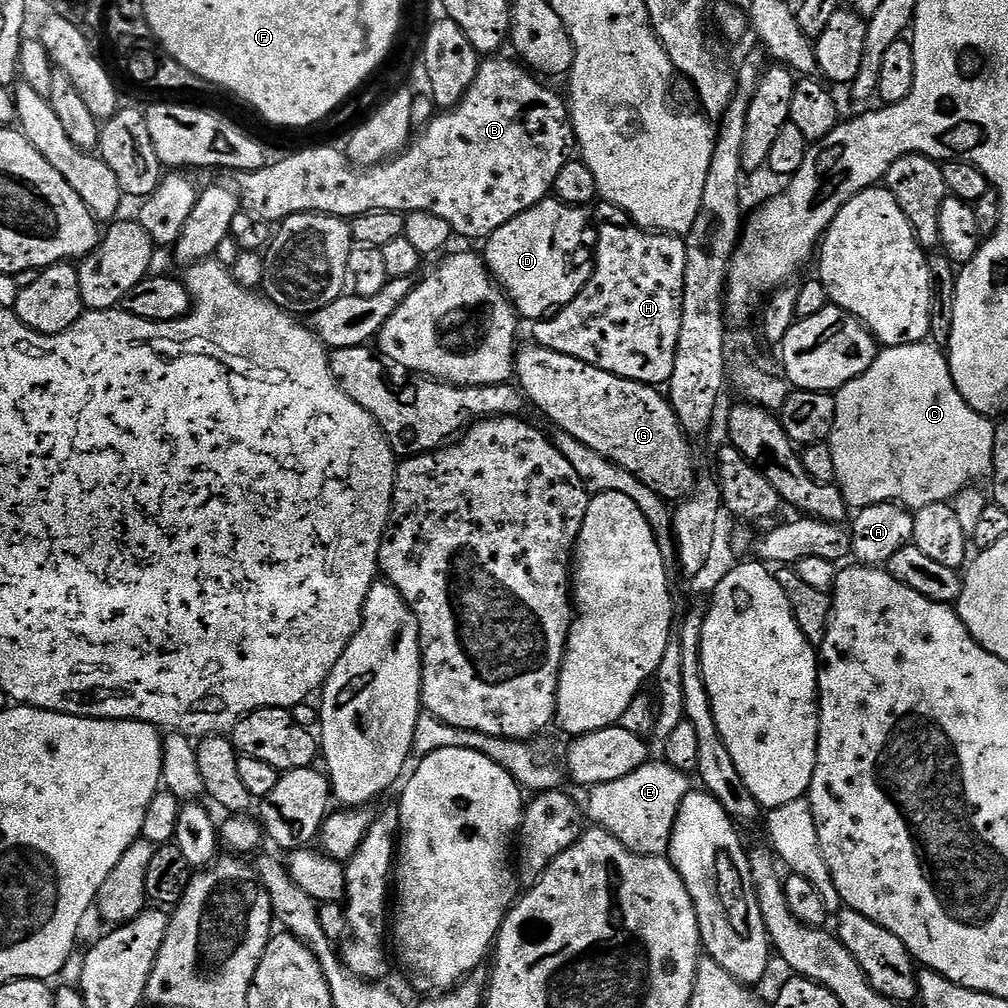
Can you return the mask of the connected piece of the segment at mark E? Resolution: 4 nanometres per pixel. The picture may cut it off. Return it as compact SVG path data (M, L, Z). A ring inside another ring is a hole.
M667 762L643 764L634 774L618 778L618 782L595 785L588 796L586 812L593 825L608 832L622 846L640 856L663 856L672 847L672 831L678 810L690 791L689 773ZM592 815L592 816L591 816Z

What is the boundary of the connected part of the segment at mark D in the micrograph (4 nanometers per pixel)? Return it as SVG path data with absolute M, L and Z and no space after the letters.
M545 198L530 210L510 218L506 226L494 230L494 234L487 237L482 255L488 271L491 272L493 281L498 282L502 291L508 295L513 308L523 319L525 316L528 322L545 319L569 304L592 277L594 252L590 247L590 236L587 236L587 215L589 213L583 208L571 208L569 204L555 198Z

